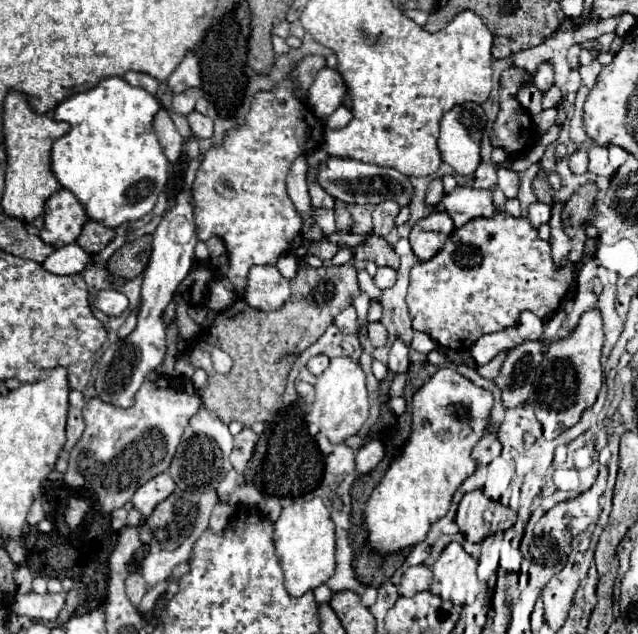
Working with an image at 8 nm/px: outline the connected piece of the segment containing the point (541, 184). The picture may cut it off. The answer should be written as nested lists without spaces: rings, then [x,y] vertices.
[[[539,170],[539,174],[537,174],[537,178],[533,180],[533,192],[535,192],[535,196],[539,198],[539,202],[543,202],[543,204],[551,204],[551,194],[553,194],[553,190],[551,190],[551,186],[549,186],[549,182],[547,182],[547,172],[545,170]]]

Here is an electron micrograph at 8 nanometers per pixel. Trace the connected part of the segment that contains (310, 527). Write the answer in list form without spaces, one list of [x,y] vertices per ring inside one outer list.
[[[313,498],[313,500],[295,500],[291,504],[287,504],[279,516],[279,520],[275,522],[275,550],[277,550],[277,558],[281,562],[281,568],[285,572],[285,588],[291,596],[303,596],[307,590],[315,590],[317,586],[321,586],[323,582],[327,582],[333,572],[335,572],[335,524],[331,518],[329,508],[323,504],[321,498]]]

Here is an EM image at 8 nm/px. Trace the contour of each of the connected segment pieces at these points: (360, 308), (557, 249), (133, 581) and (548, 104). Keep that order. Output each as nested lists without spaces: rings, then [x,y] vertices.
[[[363,292],[357,296],[357,300],[353,302],[355,310],[357,310],[357,320],[359,320],[359,328],[367,326],[369,320],[367,320],[367,308],[369,308],[369,296]]]
[[[553,208],[551,212],[551,252],[553,252],[553,262],[557,268],[565,268],[569,264],[569,252],[571,252],[571,240],[567,238],[567,234],[563,232],[561,226],[561,208]]]
[[[141,572],[129,574],[129,578],[127,578],[127,598],[131,600],[133,606],[139,606],[141,604],[145,592],[147,592],[147,586],[145,586],[143,574]]]
[[[552,86],[545,94],[543,94],[542,105],[544,109],[554,108],[562,98],[559,88]]]

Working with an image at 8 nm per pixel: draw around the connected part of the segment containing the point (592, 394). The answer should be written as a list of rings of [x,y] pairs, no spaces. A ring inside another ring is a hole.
[[[587,310],[577,328],[563,340],[553,342],[539,368],[537,378],[533,382],[533,390],[529,396],[529,404],[541,420],[545,438],[557,438],[563,430],[575,426],[581,420],[581,414],[591,408],[597,400],[597,394],[603,386],[603,370],[601,370],[601,350],[603,350],[603,322],[599,310]]]

